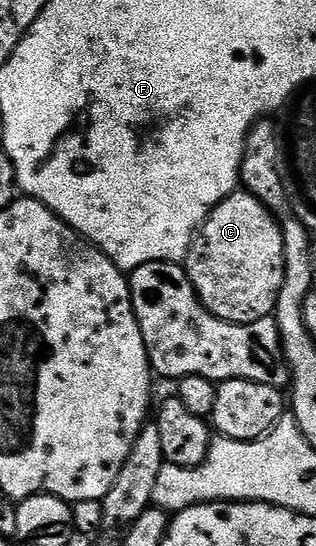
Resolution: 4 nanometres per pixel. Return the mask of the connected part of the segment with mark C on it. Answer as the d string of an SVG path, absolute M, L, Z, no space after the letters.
M232 192L205 219L183 267L210 314L232 324L250 324L273 316L285 277L285 236L269 208L250 192Z

